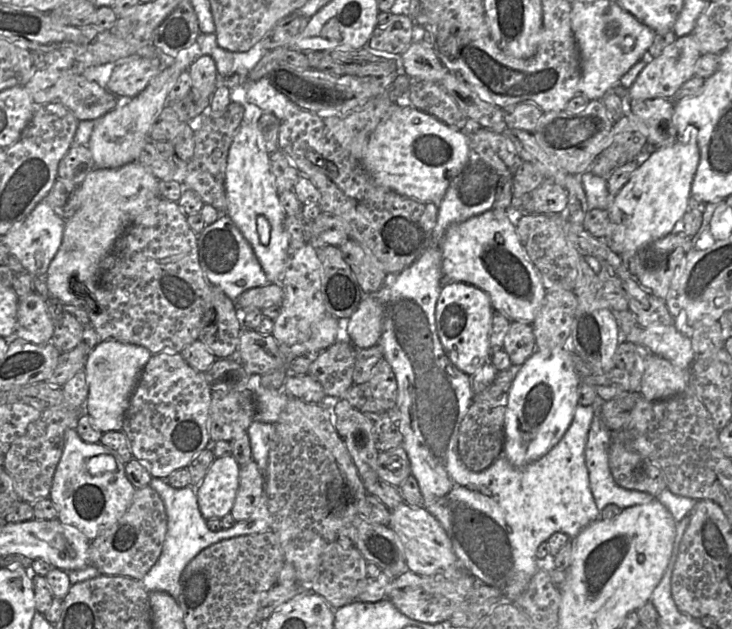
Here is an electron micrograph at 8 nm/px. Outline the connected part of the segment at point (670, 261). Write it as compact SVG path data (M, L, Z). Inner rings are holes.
M675 232L659 238L629 257L629 272L639 284L665 299L685 253Z

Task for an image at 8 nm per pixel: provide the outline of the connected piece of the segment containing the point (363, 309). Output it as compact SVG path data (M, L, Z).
M364 295L349 319L339 319L342 334L356 348L369 348L379 343L384 310L373 297Z

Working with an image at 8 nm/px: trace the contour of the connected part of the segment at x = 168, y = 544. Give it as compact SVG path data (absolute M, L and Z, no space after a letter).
M152 477L150 486L164 502L167 514L167 531L159 559L141 582L148 592L166 592L178 602L180 577L187 564L205 548L220 541L243 535L229 537L229 535L225 536L224 529L218 532L210 531L206 524L207 520L199 510L196 491L193 487L173 488L167 483L167 480L156 477Z

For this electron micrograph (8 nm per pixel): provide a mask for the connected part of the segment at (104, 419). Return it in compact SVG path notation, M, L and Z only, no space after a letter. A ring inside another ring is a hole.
M117 340L101 341L88 354L84 371L89 394L83 412L102 433L122 431L130 398L151 356L151 352L143 346Z

